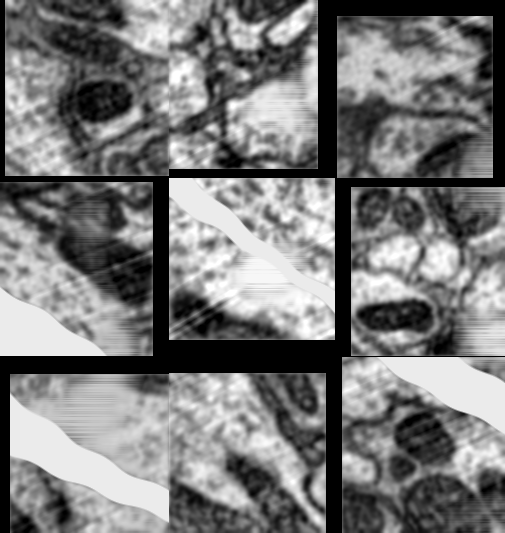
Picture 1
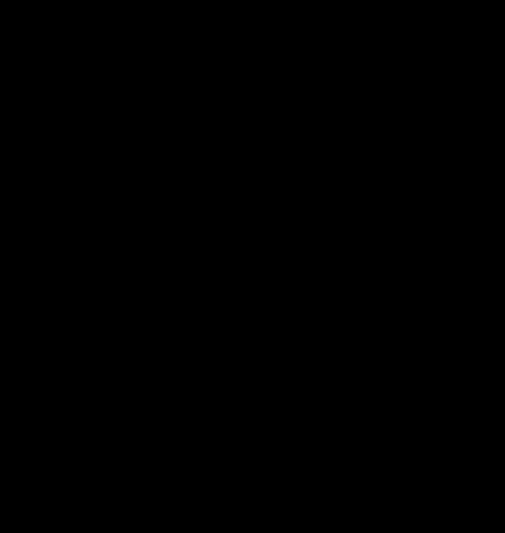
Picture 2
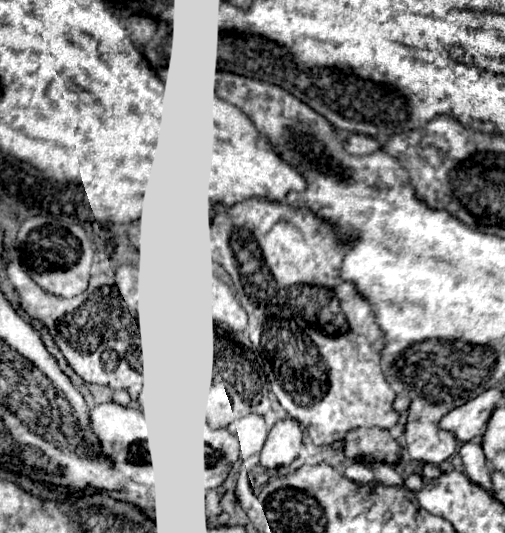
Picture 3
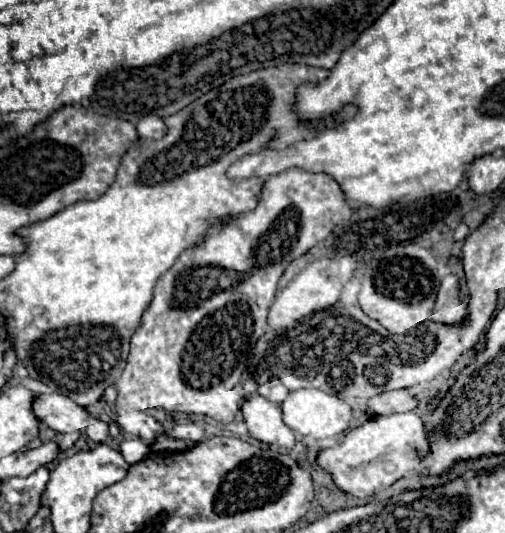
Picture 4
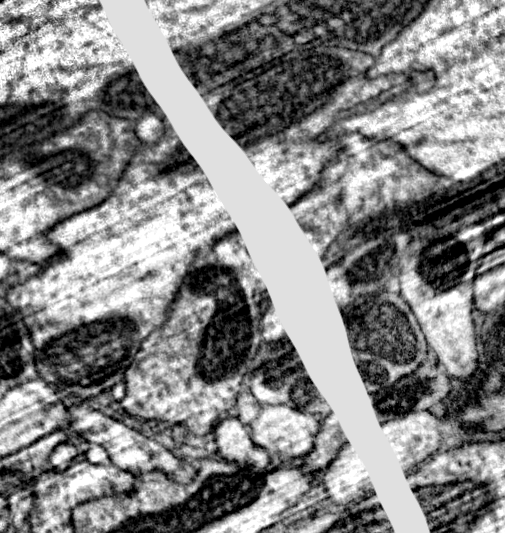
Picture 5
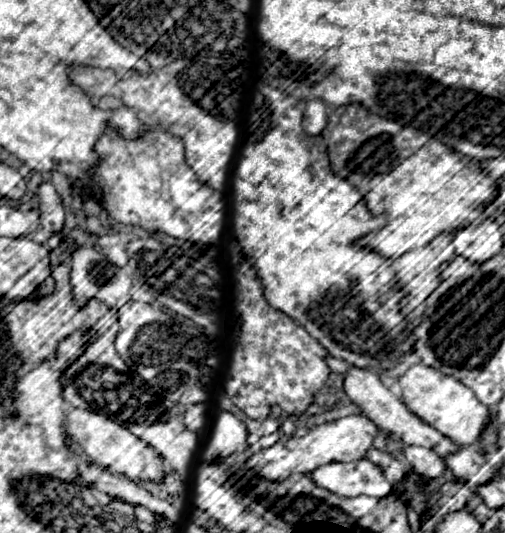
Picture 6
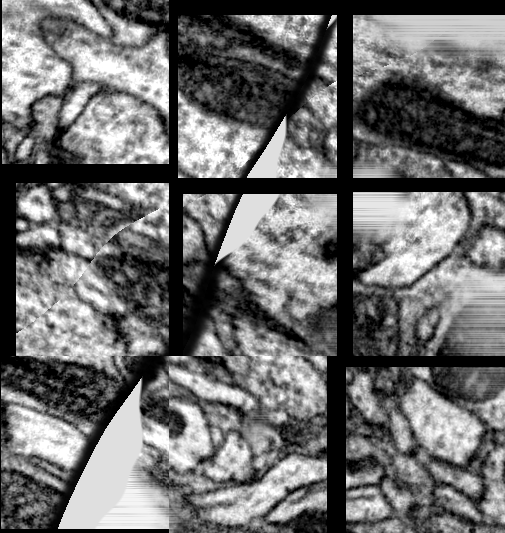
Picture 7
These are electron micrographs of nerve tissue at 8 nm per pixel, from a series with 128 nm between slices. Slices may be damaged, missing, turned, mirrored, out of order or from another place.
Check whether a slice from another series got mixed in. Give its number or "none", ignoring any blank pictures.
none

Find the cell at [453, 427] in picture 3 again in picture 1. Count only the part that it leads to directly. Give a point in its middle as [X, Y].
[290, 27]

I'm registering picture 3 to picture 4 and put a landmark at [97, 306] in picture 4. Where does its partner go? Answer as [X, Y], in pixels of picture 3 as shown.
[410, 319]

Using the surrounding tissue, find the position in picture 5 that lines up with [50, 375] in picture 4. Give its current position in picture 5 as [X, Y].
[47, 379]

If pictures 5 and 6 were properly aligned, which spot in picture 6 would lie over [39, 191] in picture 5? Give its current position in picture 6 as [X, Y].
[426, 177]

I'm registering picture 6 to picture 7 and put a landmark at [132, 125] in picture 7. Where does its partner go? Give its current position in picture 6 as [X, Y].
[138, 152]

